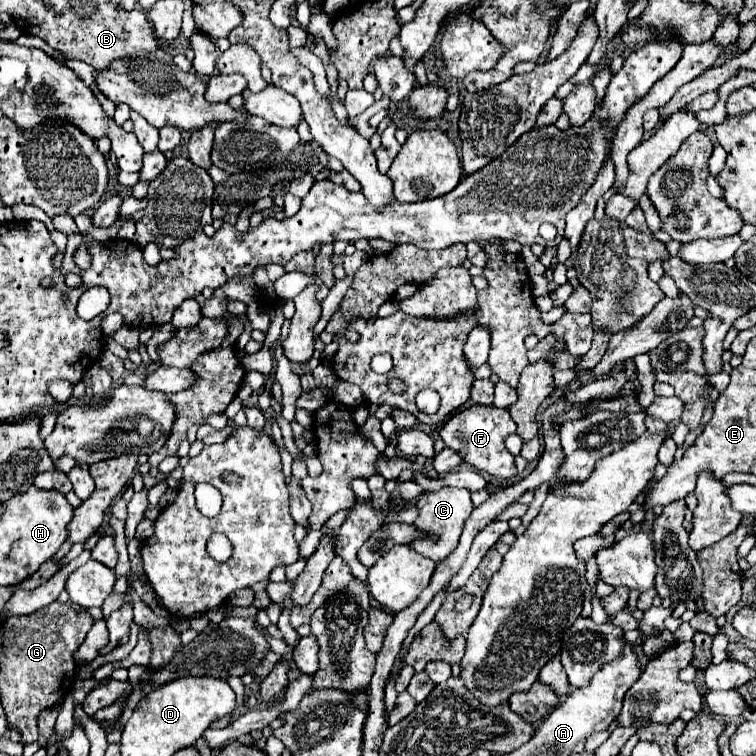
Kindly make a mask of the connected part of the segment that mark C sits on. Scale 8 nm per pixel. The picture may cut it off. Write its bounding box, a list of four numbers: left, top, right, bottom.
[409,486,475,562]

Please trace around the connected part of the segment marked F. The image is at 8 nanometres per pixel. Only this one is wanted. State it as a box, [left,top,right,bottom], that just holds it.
[441,406,517,480]

